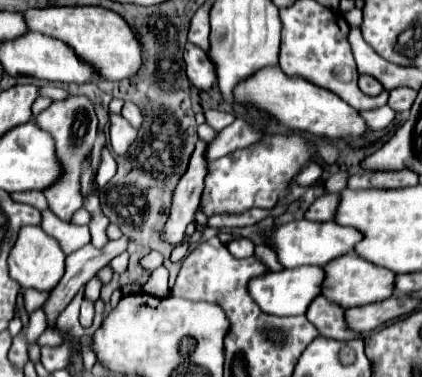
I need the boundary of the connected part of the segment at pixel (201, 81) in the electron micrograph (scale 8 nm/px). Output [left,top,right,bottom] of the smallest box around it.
[185,43,215,91]

